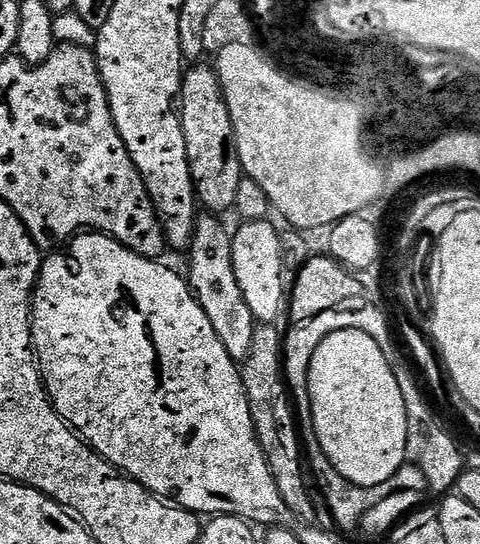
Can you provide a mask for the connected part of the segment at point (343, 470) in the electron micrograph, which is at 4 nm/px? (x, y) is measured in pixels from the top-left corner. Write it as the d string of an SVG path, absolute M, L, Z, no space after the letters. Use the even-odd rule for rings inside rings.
M348 327L328 334L312 355L308 390L316 438L320 438L320 446L324 446L324 454L328 454L328 462L332 462L334 469L349 484L378 487L382 482L388 482L407 463L408 399L402 393L405 392L404 385L396 382L396 374L392 374L392 366L388 358L384 358L384 350L376 346L376 338L358 328Z

